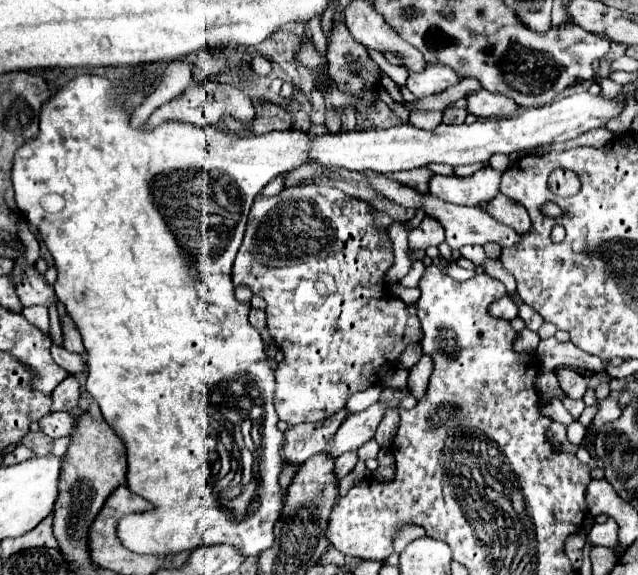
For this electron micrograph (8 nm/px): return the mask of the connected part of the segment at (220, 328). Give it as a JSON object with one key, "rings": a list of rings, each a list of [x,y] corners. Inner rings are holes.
{"rings":[[[82,74],[82,76],[76,76],[74,80],[70,80],[68,84],[64,84],[54,96],[50,96],[44,106],[42,106],[42,112],[40,112],[40,132],[36,136],[36,190],[20,190],[20,196],[16,196],[16,204],[18,208],[22,210],[22,214],[28,218],[30,224],[34,224],[38,228],[38,232],[42,234],[42,240],[46,244],[46,248],[50,250],[52,258],[54,258],[54,266],[56,266],[56,272],[58,272],[58,280],[54,284],[54,292],[58,294],[60,302],[66,306],[66,312],[70,314],[70,318],[76,322],[76,326],[80,328],[80,334],[84,338],[84,346],[86,346],[86,352],[88,352],[88,358],[86,358],[86,364],[88,364],[88,380],[86,380],[86,390],[88,394],[98,402],[100,410],[102,410],[102,416],[104,420],[110,424],[110,428],[118,434],[118,438],[122,438],[124,446],[126,446],[126,458],[128,458],[128,478],[130,478],[130,490],[132,492],[138,492],[138,496],[142,496],[144,500],[152,502],[154,504],[154,510],[152,512],[144,512],[144,514],[130,514],[126,518],[122,518],[122,522],[118,524],[118,538],[120,542],[136,552],[136,554],[176,554],[176,552],[182,552],[182,550],[196,550],[198,546],[202,544],[234,544],[238,546],[246,556],[256,556],[264,550],[268,550],[272,546],[272,516],[256,516],[256,506],[272,506],[272,494],[280,494],[280,484],[278,484],[278,474],[282,472],[282,466],[284,466],[284,458],[280,456],[280,446],[284,442],[284,434],[276,428],[276,422],[278,422],[278,414],[274,410],[274,388],[276,388],[276,382],[274,382],[274,374],[270,370],[270,364],[266,362],[266,352],[264,352],[264,344],[260,340],[260,334],[258,330],[248,322],[248,306],[240,304],[236,298],[234,298],[234,284],[232,284],[232,278],[230,278],[230,270],[232,270],[232,262],[234,262],[234,256],[240,248],[240,242],[242,242],[242,236],[244,236],[244,226],[246,226],[246,218],[248,218],[248,212],[250,212],[250,206],[256,198],[256,194],[260,194],[260,190],[270,182],[274,180],[276,176],[284,174],[284,172],[290,172],[294,168],[298,168],[300,164],[304,164],[306,160],[310,162],[320,162],[324,166],[338,166],[338,168],[346,168],[346,170],[374,170],[374,172],[400,172],[400,170],[414,170],[414,168],[422,168],[422,166],[428,166],[432,162],[442,162],[442,164],[450,164],[450,166],[460,166],[460,164],[474,164],[474,162],[484,162],[488,164],[490,156],[494,152],[504,152],[504,154],[510,154],[510,152],[520,152],[524,148],[536,148],[536,146],[542,146],[542,144],[552,144],[552,142],[566,142],[570,138],[576,138],[580,136],[582,132],[590,130],[590,128],[596,128],[596,126],[604,126],[612,116],[616,116],[618,112],[622,110],[622,104],[614,102],[614,100],[604,100],[602,96],[590,96],[588,92],[574,92],[566,98],[560,98],[552,104],[546,104],[542,108],[530,108],[530,110],[524,110],[522,114],[518,116],[512,116],[512,118],[502,118],[502,120],[478,120],[474,124],[460,124],[460,126],[446,126],[446,124],[440,124],[436,126],[436,130],[432,132],[426,132],[426,130],[420,130],[412,124],[398,124],[398,126],[392,126],[388,130],[362,130],[362,132],[350,132],[350,134],[326,134],[326,136],[316,136],[310,140],[310,136],[306,132],[298,132],[298,130],[290,130],[290,132],[268,132],[268,134],[262,134],[262,136],[238,136],[238,134],[226,134],[226,132],[220,132],[220,130],[214,130],[214,128],[198,128],[194,124],[188,124],[188,122],[162,122],[158,126],[154,126],[152,130],[144,124],[140,128],[134,128],[132,126],[132,116],[130,112],[116,102],[116,94],[114,94],[114,86],[108,78],[104,76],[92,76],[92,74]]]}

